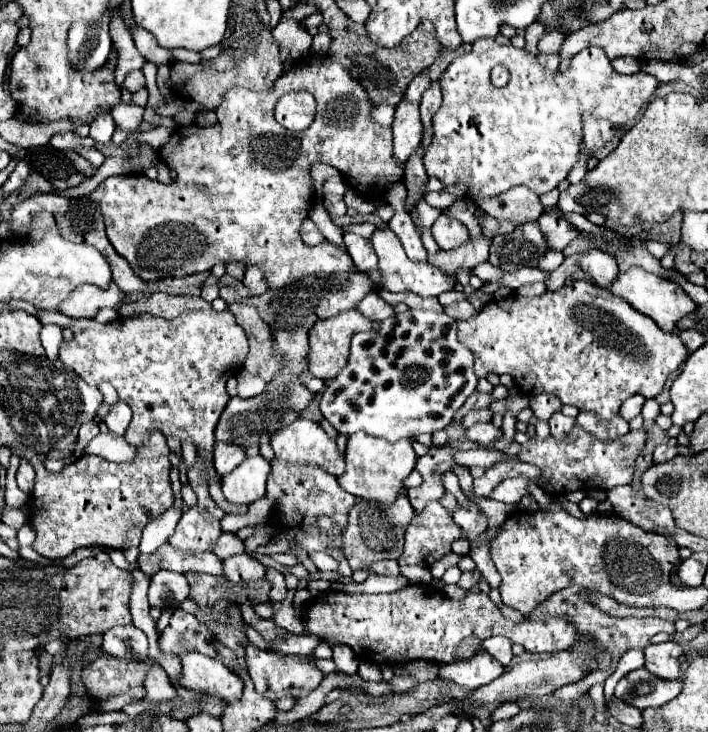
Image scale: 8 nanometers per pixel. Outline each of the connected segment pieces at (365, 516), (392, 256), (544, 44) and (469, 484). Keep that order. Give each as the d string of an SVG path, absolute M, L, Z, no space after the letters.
M399 495L393 507L383 507L379 503L359 499L349 511L349 525L343 533L343 549L351 569L365 569L367 565L381 559L399 559L403 553L403 533L413 515L415 511L405 495Z
M385 225L383 229L375 229L371 235L371 243L375 247L375 253L379 257L379 271L383 275L383 283L381 287L387 287L389 291L413 291L421 297L437 297L443 291L453 289L455 281L451 281L449 277L445 277L445 273L441 273L437 267L425 263L413 263L411 259L407 259L399 237L389 229L389 225Z
M553 31L553 33L547 33L539 43L537 43L537 49L539 53L547 53L547 55L555 55L559 53L559 47L563 43L563 35L559 31Z
M457 465L453 471L455 471L455 475L457 475L459 481L461 481L461 489L463 489L463 493L471 495L471 491L473 491L473 477L471 477L471 473L469 473L467 469L459 467L459 465Z

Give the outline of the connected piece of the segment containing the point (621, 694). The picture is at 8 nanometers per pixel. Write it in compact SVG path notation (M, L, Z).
M635 669L627 673L615 687L615 697L623 699L625 703L637 707L637 709L647 709L647 707L659 707L673 697L677 697L683 689L683 681L667 681L659 679L647 669Z

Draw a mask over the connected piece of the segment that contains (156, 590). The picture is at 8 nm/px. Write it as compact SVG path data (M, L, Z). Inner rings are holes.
M159 571L151 577L149 605L161 611L177 611L179 605L189 597L189 583L185 575L173 571Z

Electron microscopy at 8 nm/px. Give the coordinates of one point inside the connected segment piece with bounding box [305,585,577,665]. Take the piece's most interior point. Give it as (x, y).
(416, 622)

